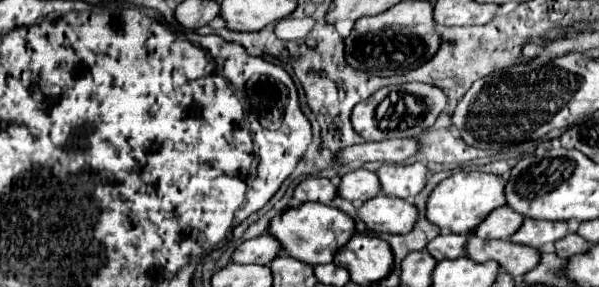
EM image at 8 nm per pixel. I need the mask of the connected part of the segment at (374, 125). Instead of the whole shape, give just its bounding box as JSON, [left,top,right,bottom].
[351,83,447,141]

